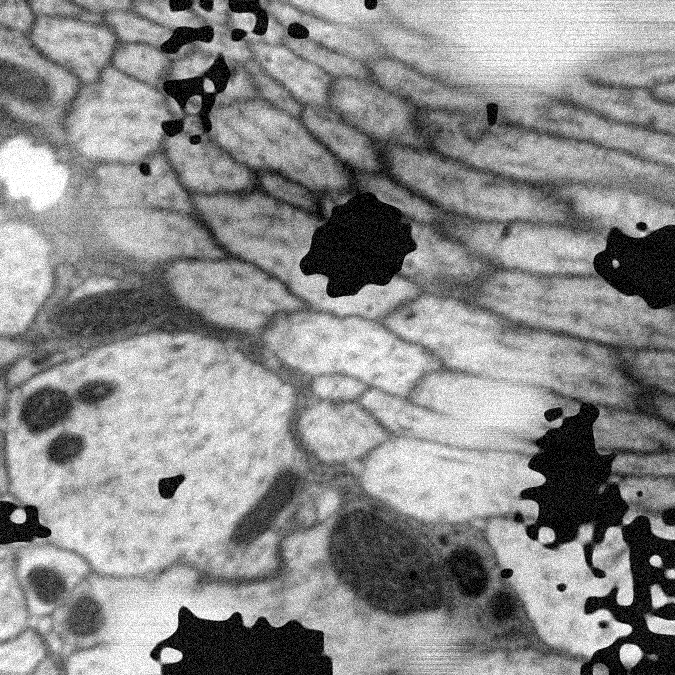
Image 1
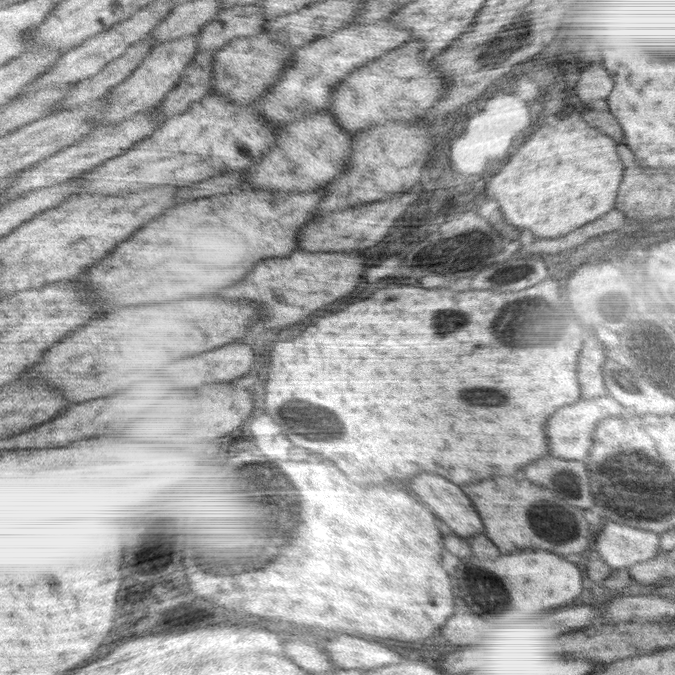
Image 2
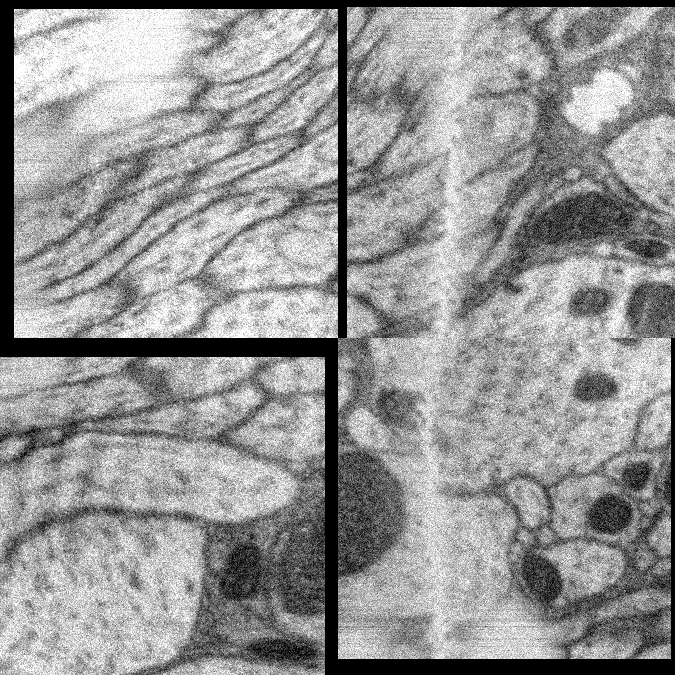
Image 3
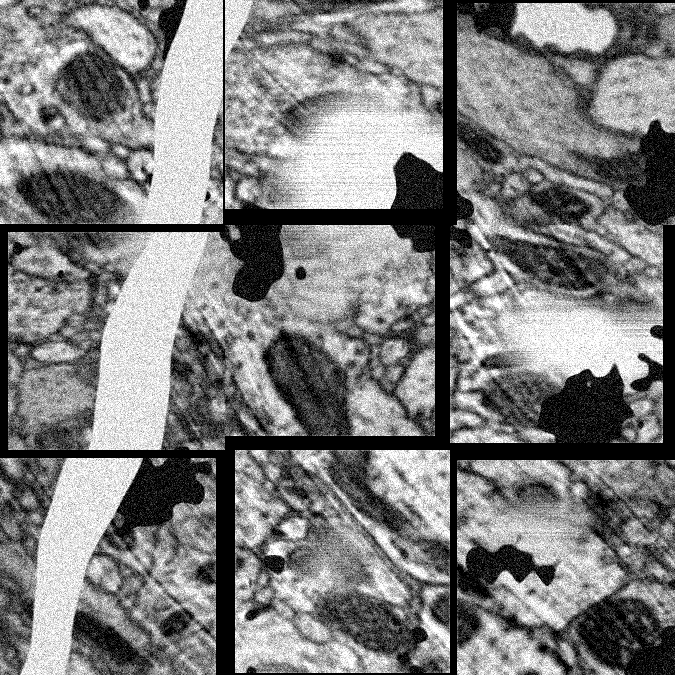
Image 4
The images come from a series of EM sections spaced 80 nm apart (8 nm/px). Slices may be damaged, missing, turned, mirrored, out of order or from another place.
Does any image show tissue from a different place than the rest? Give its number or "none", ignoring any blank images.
4

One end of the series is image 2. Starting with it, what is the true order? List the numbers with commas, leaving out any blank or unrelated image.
2, 3, 1

